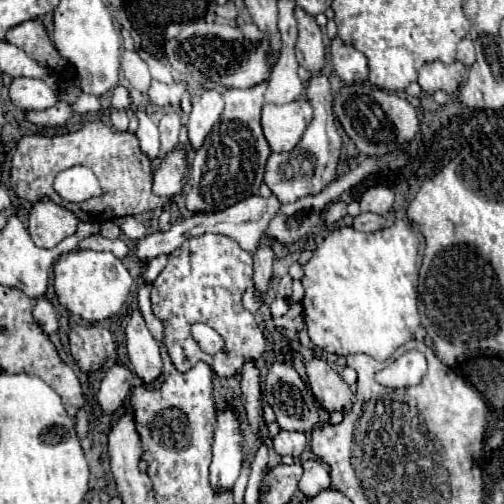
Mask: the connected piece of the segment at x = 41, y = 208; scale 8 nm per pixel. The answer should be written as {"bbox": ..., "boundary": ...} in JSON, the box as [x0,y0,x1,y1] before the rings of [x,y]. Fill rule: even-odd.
{"bbox":[28,197,78,249],"boundary":[[[48,197],[34,203],[30,211],[28,233],[40,249],[54,249],[62,239],[76,231],[78,219],[68,209],[52,203]]]}

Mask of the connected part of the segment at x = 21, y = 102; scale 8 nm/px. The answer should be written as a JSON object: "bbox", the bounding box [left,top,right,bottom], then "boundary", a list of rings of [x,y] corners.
{"bbox":[8,77,58,111],"boundary":[[[18,77],[8,87],[10,101],[22,111],[44,111],[58,101],[58,91],[48,87],[42,79]]]}

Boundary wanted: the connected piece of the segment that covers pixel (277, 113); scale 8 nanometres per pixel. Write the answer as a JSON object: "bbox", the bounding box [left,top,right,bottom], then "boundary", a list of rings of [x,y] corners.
{"bbox":[262,97,312,153],"boundary":[[[304,97],[294,103],[266,103],[262,107],[262,131],[274,153],[292,151],[310,121],[312,107]]]}

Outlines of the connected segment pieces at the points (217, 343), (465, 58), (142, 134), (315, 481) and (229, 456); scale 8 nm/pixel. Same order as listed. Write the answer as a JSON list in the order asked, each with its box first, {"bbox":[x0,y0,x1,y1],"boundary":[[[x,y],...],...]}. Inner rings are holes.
[{"bbox":[190,323,226,355],"boundary":[[[192,323],[190,335],[198,343],[198,347],[202,347],[202,351],[206,351],[208,355],[216,355],[218,351],[226,351],[224,339],[218,335],[218,331],[214,331],[212,327],[208,327],[204,323]]]},{"bbox":[458,37,476,67],"boundary":[[[466,37],[466,39],[462,39],[462,41],[458,43],[458,61],[464,63],[466,67],[470,67],[470,65],[476,61],[476,55],[474,55],[474,43],[472,43],[470,37]]]},{"bbox":[136,111,160,159],"boundary":[[[142,111],[138,113],[138,119],[140,119],[140,125],[138,125],[138,131],[136,131],[136,137],[140,141],[140,147],[142,151],[154,159],[158,155],[158,147],[160,147],[160,137],[158,137],[158,127],[150,121],[150,117]]]},{"bbox":[300,459,330,499],"boundary":[[[308,459],[302,463],[304,467],[304,475],[300,479],[300,491],[310,499],[316,497],[320,491],[330,487],[330,475],[328,475],[328,467],[318,461],[318,459]]]},{"bbox":[210,407,242,491],"boundary":[[[232,407],[218,413],[218,427],[214,433],[214,457],[210,463],[210,487],[214,491],[230,491],[240,475],[242,447],[240,421]]]}]

